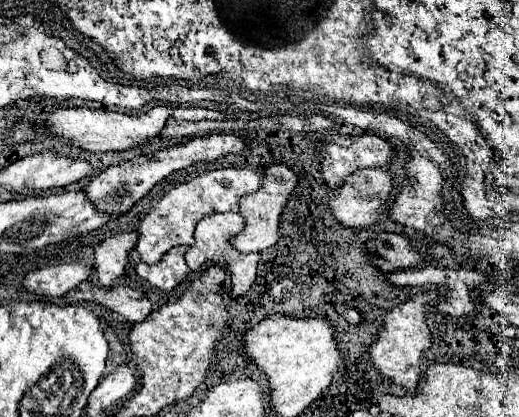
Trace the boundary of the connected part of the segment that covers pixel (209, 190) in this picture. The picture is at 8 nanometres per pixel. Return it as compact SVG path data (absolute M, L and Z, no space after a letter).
M219 168L205 174L199 174L197 178L179 184L177 188L169 190L147 214L147 218L141 220L139 232L141 238L137 242L137 254L147 264L159 264L159 260L175 246L191 246L193 244L193 230L197 222L205 216L211 216L215 212L229 212L239 210L239 200L251 192L257 192L261 188L261 174L249 170L249 168Z

